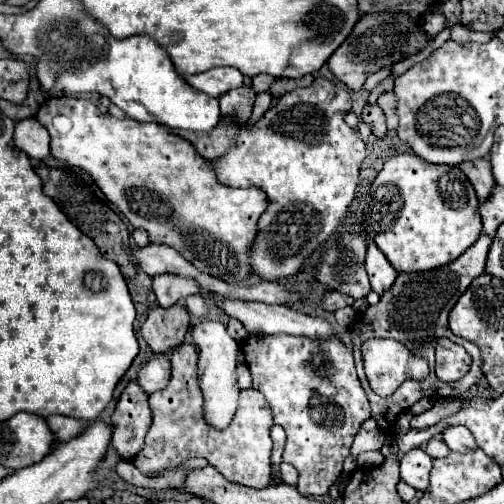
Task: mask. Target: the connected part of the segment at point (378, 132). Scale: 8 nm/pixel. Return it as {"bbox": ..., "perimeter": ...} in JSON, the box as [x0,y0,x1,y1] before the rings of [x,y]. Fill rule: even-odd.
{"bbox":[360,104,388,138],"perimeter":[[[366,104],[360,118],[362,118],[362,122],[366,122],[372,128],[372,134],[376,138],[386,138],[388,136],[386,118],[384,118],[384,112],[382,112],[382,108],[378,104]]]}

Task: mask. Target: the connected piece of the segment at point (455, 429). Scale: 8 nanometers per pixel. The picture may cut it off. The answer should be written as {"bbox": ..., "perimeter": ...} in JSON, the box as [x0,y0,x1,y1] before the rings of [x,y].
{"bbox":[442,426,478,452],"perimeter":[[[452,426],[452,428],[448,428],[442,434],[442,440],[448,444],[448,448],[452,452],[470,452],[470,450],[478,448],[472,432],[468,428],[464,428],[464,426]]]}

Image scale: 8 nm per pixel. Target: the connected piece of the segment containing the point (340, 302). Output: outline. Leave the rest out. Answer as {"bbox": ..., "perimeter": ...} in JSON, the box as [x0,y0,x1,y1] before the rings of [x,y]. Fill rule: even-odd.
{"bbox":[322,292,346,312],"perimeter":[[[326,292],[324,298],[322,298],[322,308],[326,312],[336,312],[338,308],[344,308],[346,306],[346,294],[340,294],[340,292]]]}

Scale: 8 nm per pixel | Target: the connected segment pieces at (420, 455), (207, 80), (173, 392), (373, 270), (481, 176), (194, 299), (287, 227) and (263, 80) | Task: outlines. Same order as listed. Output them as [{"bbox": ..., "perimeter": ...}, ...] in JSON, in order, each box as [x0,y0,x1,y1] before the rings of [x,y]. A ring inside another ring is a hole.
[{"bbox":[400,448,432,492],"perimeter":[[[420,448],[406,452],[404,458],[400,460],[402,480],[420,492],[424,492],[430,484],[430,470],[432,470],[432,458],[424,454]]]},{"bbox":[184,68,244,98],"perimeter":[[[212,68],[204,74],[194,74],[194,76],[184,74],[184,80],[192,88],[196,88],[200,92],[206,92],[208,96],[218,98],[220,94],[226,94],[228,90],[242,86],[244,76],[236,68]]]},{"bbox":[134,342,274,486],"perimeter":[[[190,342],[178,344],[178,348],[172,350],[170,360],[172,360],[172,378],[166,388],[150,396],[154,422],[146,434],[146,444],[142,452],[136,454],[134,458],[134,466],[142,474],[150,476],[168,466],[178,466],[180,462],[186,462],[190,458],[206,458],[210,466],[214,466],[228,482],[250,486],[250,476],[248,476],[250,468],[252,468],[252,474],[254,472],[264,474],[266,466],[258,466],[258,464],[270,464],[270,452],[272,452],[270,430],[274,426],[274,420],[266,398],[258,390],[252,390],[252,388],[242,390],[240,406],[232,424],[224,432],[214,430],[204,422],[204,416],[202,416],[204,400],[198,386],[198,374],[196,374],[196,362],[198,362],[196,346]]]},{"bbox":[366,240,398,294],"perimeter":[[[368,240],[368,256],[366,256],[366,272],[370,276],[370,284],[378,294],[384,294],[392,282],[396,280],[398,272],[392,268],[392,264],[386,260],[386,256],[378,250],[374,240]]]},{"bbox":[458,158,494,202],"perimeter":[[[476,158],[472,162],[460,162],[458,164],[462,168],[462,172],[468,176],[468,180],[472,182],[478,200],[484,202],[484,198],[490,196],[492,188],[494,188],[494,176],[492,176],[492,168],[490,168],[490,160],[488,158]]]},{"bbox":[186,296,208,318],"perimeter":[[[188,296],[188,298],[186,298],[186,308],[188,308],[188,312],[190,312],[192,316],[196,316],[196,318],[206,318],[206,316],[208,316],[208,306],[206,306],[206,302],[204,302],[202,298],[198,298],[198,296]]]},{"bbox":[214,78,364,280],"perimeter":[[[316,78],[312,82],[312,86],[308,88],[298,88],[286,96],[282,96],[276,104],[276,108],[270,108],[258,122],[252,130],[246,130],[244,126],[240,126],[240,132],[238,132],[238,138],[234,140],[232,148],[228,150],[226,156],[214,160],[214,168],[216,168],[216,174],[218,174],[218,180],[226,186],[258,186],[260,190],[264,190],[268,194],[268,208],[266,212],[262,214],[260,222],[258,222],[258,236],[256,236],[256,242],[254,242],[254,248],[252,248],[252,254],[250,254],[250,264],[252,264],[252,270],[268,280],[274,280],[274,278],[284,278],[284,276],[292,276],[300,270],[302,262],[320,246],[324,244],[334,232],[336,228],[340,226],[342,218],[346,216],[346,210],[348,210],[348,204],[352,202],[354,198],[354,192],[356,192],[356,186],[358,186],[358,170],[360,170],[360,164],[364,160],[364,142],[360,140],[360,136],[344,122],[344,116],[352,110],[352,100],[350,100],[350,94],[348,90],[344,90],[342,86],[334,84],[332,80],[326,80],[326,78]]]},{"bbox":[252,74,276,94],"perimeter":[[[258,74],[258,76],[252,78],[252,90],[254,90],[256,94],[266,92],[266,90],[272,86],[274,80],[276,80],[276,78],[272,78],[272,76],[268,76],[268,74]]]}]

